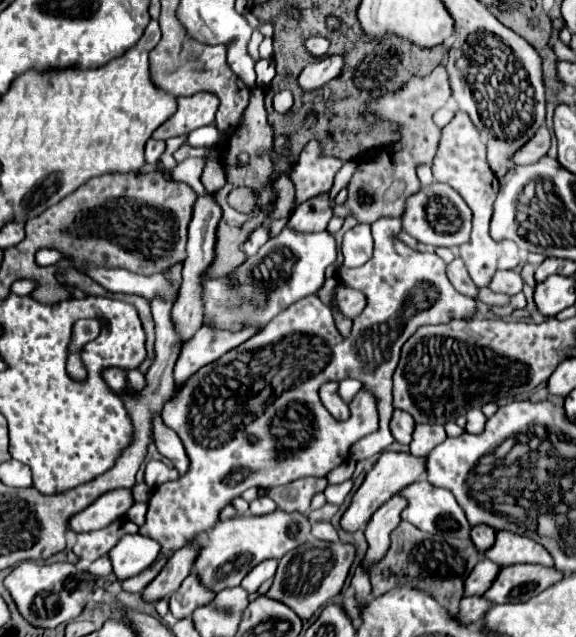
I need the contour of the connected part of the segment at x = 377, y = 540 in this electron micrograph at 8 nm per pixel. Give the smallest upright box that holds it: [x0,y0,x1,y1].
[362,496,406,572]

